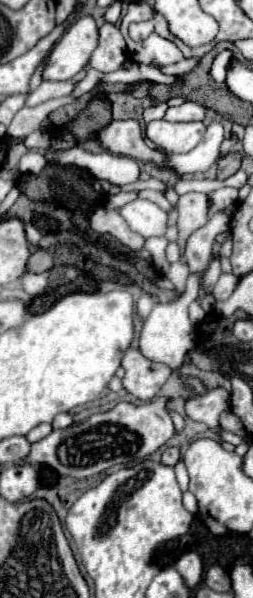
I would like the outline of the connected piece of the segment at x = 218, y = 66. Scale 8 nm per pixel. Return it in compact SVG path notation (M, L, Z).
M230 49L220 51L220 53L214 57L212 65L210 65L210 79L216 81L216 83L222 83L222 81L224 81L224 75L226 75L226 65L228 65L230 61L232 61L232 51L230 51Z

